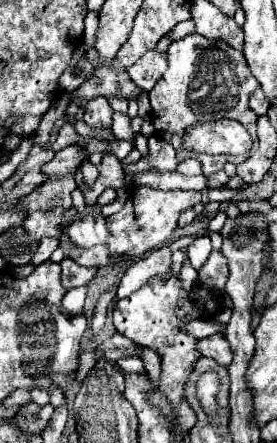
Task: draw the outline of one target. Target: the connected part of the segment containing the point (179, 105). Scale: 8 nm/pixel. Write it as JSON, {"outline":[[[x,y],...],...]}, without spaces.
{"outline":[[[189,35],[185,39],[173,41],[169,45],[169,69],[161,75],[155,87],[149,91],[151,101],[151,119],[155,125],[155,133],[177,149],[177,161],[197,159],[202,166],[203,175],[211,175],[221,171],[225,163],[239,165],[245,161],[246,155],[205,155],[183,149],[183,133],[185,127],[197,121],[211,119],[235,119],[239,121],[253,137],[252,149],[258,149],[257,115],[249,109],[249,97],[259,87],[259,81],[249,71],[249,65],[241,51],[235,51],[225,41],[211,41],[203,35]]]}

